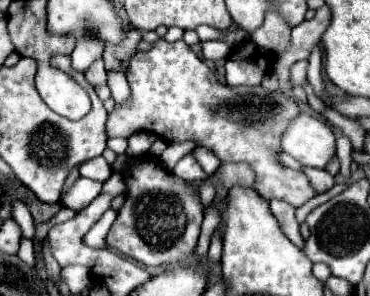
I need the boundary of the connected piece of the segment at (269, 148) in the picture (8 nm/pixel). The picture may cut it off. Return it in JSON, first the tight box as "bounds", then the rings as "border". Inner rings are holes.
{"bounds":[108,40,316,208],"border":[[[158,40],[148,52],[136,52],[126,76],[134,100],[116,106],[108,116],[108,138],[128,138],[134,130],[144,130],[150,134],[156,132],[172,144],[190,140],[196,146],[212,150],[222,164],[248,162],[256,174],[254,190],[264,200],[278,198],[298,208],[316,194],[302,172],[280,164],[280,140],[290,122],[302,112],[286,92],[270,92],[262,86],[230,88],[220,84],[212,70],[182,40],[174,44]]]}

